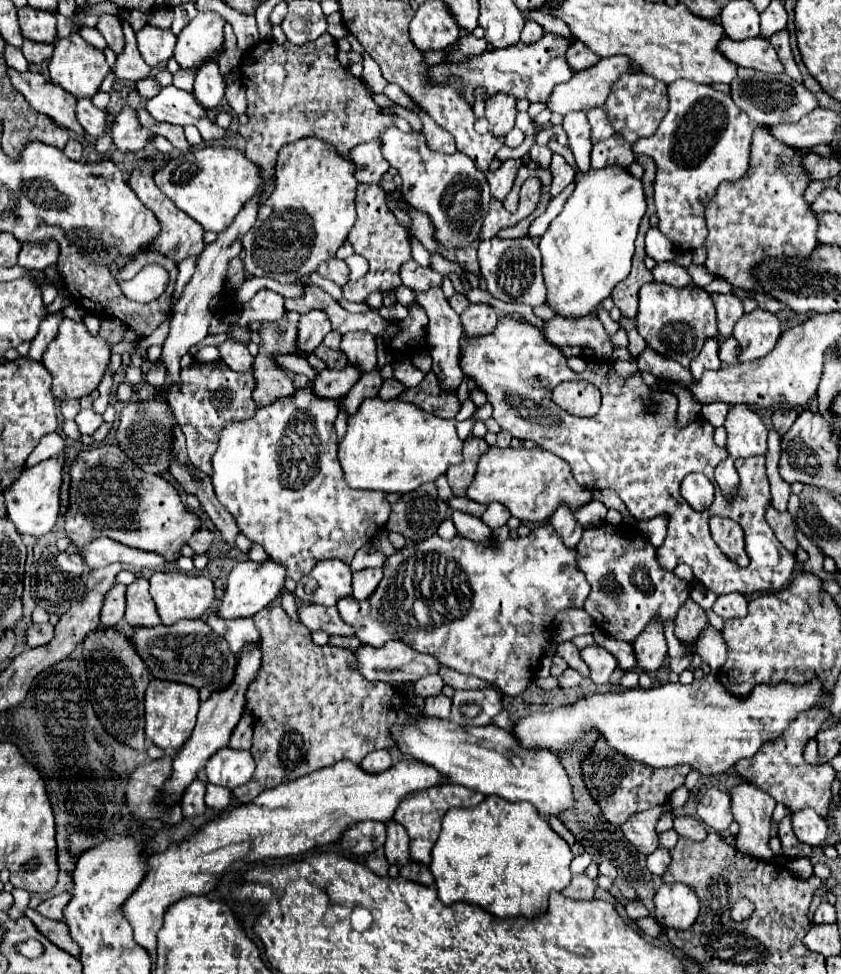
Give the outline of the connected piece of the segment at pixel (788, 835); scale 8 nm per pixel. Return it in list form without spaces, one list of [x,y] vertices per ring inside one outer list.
[[[791,812],[785,814],[785,818],[779,822],[779,838],[783,844],[783,856],[785,858],[801,858],[801,856],[811,856],[811,846],[801,844],[793,832],[793,822],[791,822]]]

